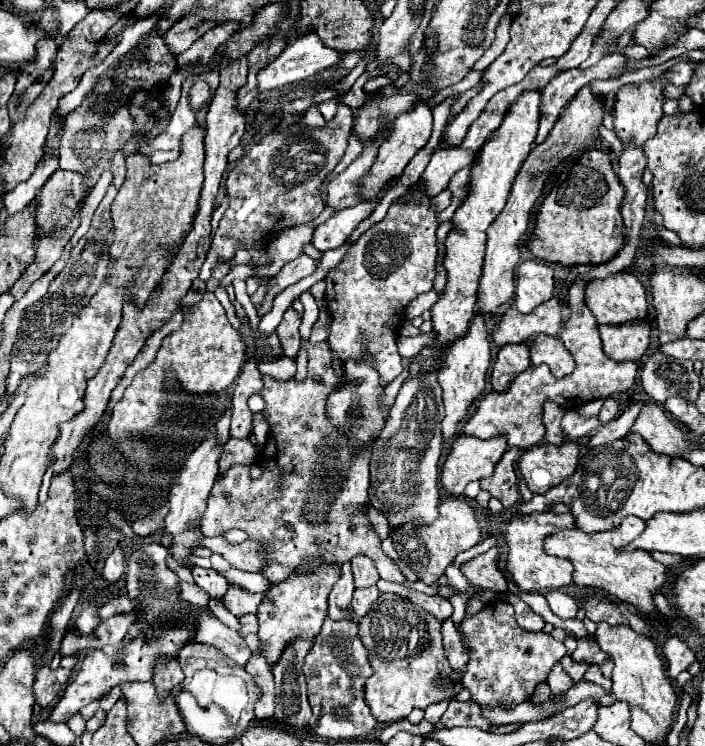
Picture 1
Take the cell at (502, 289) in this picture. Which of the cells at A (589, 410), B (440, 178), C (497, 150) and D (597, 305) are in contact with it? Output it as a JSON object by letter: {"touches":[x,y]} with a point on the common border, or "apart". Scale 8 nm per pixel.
{"A":"apart","B":"apart","C":{"touches":[492,223]},"D":"apart"}

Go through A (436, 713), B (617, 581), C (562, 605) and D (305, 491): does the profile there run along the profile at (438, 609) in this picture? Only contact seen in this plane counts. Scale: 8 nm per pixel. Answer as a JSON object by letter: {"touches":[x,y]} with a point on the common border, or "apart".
{"A":"apart","B":"apart","C":"apart","D":{"touches":[409,587]}}

